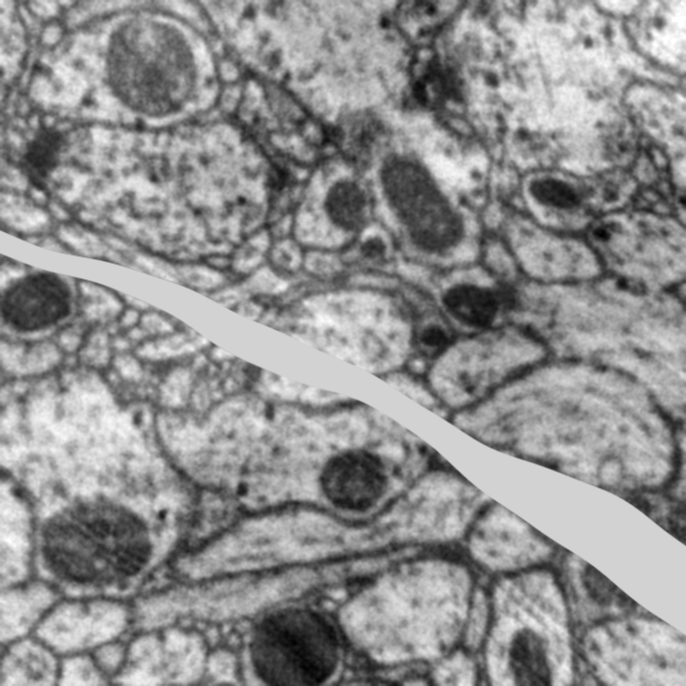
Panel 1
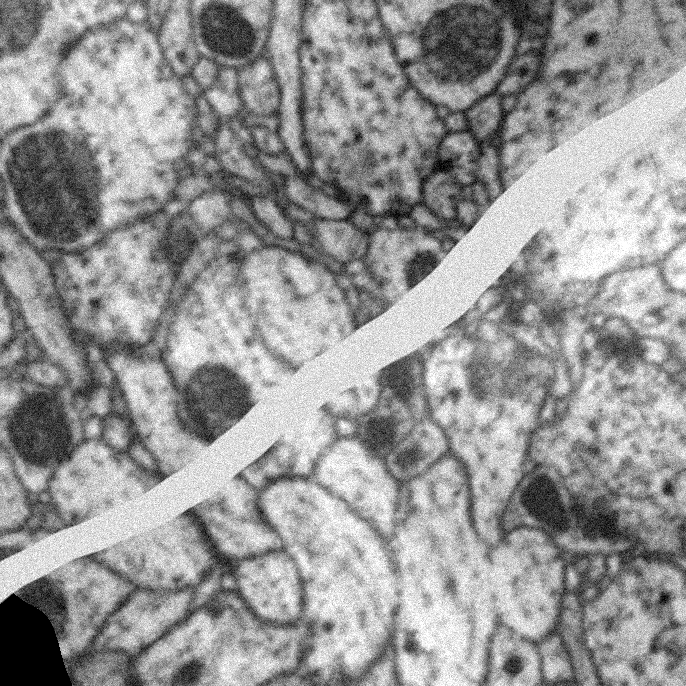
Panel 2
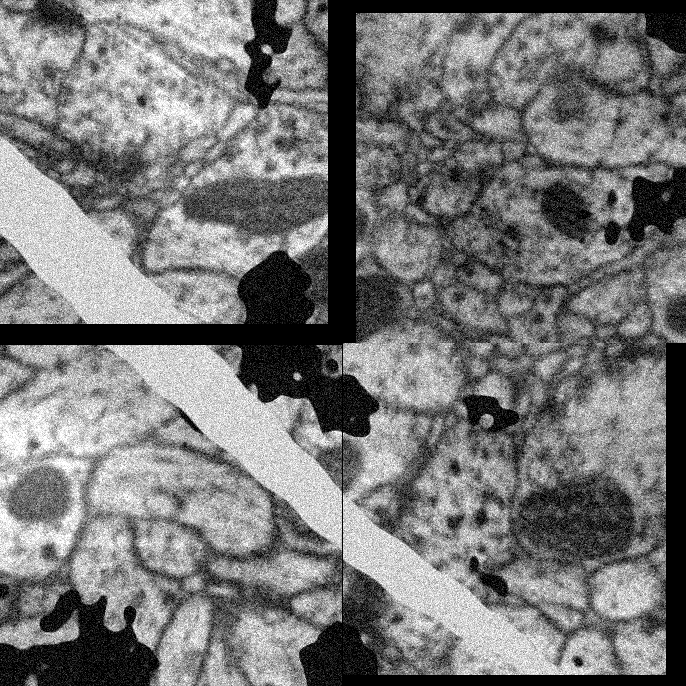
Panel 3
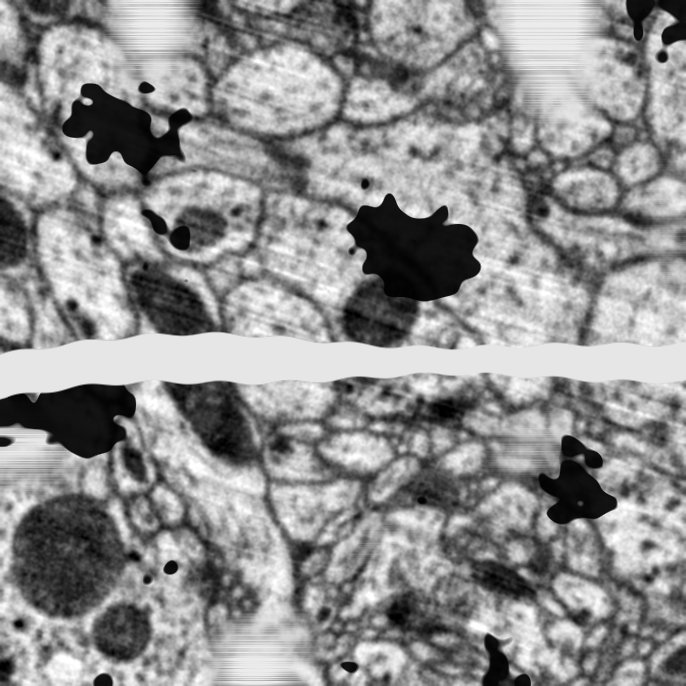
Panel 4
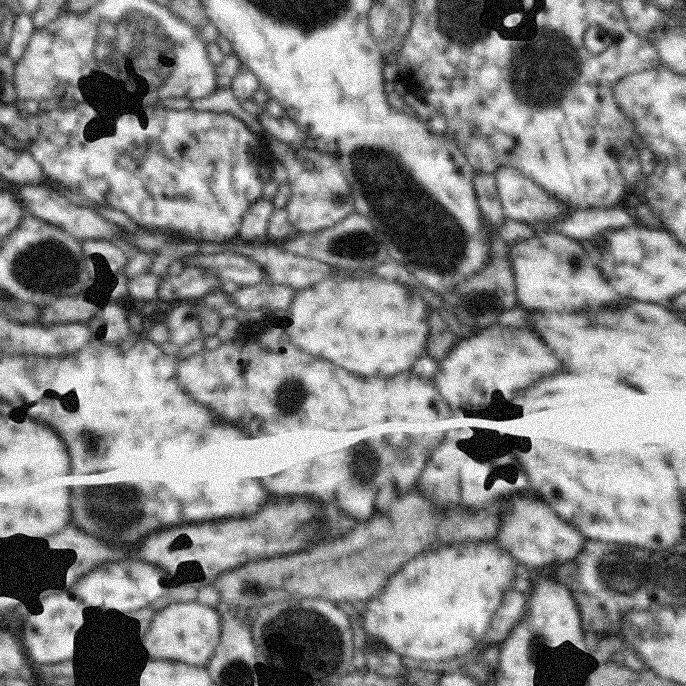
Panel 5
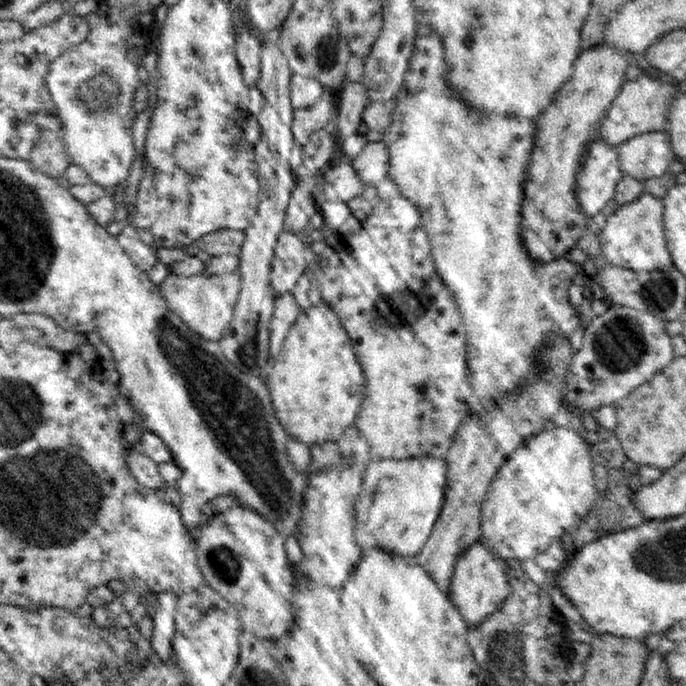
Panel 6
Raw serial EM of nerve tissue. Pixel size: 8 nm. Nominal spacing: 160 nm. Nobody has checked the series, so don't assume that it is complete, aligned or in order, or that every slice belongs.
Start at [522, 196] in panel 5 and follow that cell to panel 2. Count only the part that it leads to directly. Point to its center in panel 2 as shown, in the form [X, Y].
[541, 501]

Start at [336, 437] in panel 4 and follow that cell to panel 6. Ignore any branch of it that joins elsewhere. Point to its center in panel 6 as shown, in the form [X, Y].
[288, 266]

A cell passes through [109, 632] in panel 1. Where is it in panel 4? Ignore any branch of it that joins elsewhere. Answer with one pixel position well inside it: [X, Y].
[588, 189]

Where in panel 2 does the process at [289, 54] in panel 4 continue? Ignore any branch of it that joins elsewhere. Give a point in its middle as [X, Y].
[104, 497]

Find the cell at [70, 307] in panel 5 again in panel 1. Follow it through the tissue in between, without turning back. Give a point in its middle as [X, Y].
[42, 358]

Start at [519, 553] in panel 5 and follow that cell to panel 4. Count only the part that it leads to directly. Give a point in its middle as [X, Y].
[179, 85]

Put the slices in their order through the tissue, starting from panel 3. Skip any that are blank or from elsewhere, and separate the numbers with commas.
3, 2, 1, 5, 6, 4

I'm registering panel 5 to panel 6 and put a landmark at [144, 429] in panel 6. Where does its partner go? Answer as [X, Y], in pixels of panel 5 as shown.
[458, 143]

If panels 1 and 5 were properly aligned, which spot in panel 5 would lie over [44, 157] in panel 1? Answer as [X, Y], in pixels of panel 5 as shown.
[33, 149]

